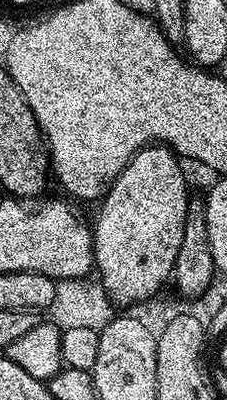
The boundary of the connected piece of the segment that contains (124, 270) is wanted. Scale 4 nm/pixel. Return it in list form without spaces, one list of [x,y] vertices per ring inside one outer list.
[[[166,144],[144,146],[131,157],[129,164],[117,176],[111,189],[103,195],[97,209],[101,213],[93,221],[95,244],[94,269],[99,270],[98,281],[116,307],[131,306],[151,298],[175,273],[177,251],[181,249],[181,235],[185,232],[187,215],[187,178],[179,167],[180,159]]]

